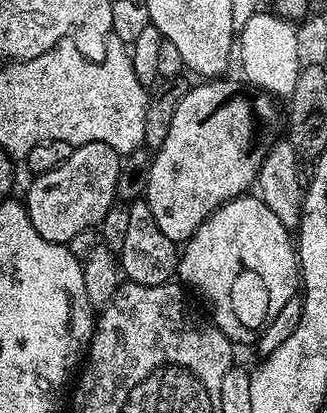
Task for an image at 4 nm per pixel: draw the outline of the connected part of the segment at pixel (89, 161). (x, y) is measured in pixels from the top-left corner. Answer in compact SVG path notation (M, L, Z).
M85 143L82 147L74 147L71 157L67 157L67 161L59 165L59 169L33 175L23 196L23 202L27 209L27 217L31 217L31 225L35 225L39 237L43 237L43 241L67 245L71 237L75 237L75 233L83 233L101 224L117 199L117 182L122 169L123 157L118 151L111 149L111 145Z

